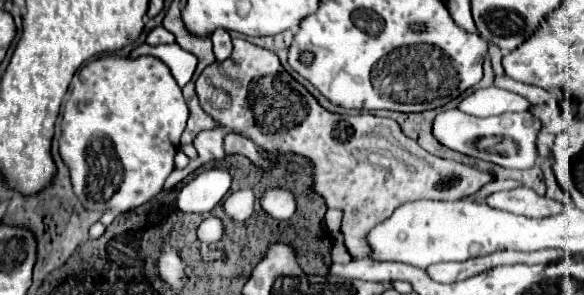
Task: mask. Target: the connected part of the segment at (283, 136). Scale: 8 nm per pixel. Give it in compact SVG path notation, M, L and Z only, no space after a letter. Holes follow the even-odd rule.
M222 28L212 32L212 44L218 61L206 67L201 74L210 80L210 84L228 94L218 102L218 112L210 112L216 118L218 128L202 130L196 136L194 146L198 150L198 158L192 160L184 170L174 170L168 176L164 190L176 188L206 162L222 160L224 134L240 132L268 152L294 152L312 160L314 190L326 200L328 208L338 208L344 212L342 234L346 238L350 256L368 258L372 254L366 240L368 232L376 224L390 218L398 206L420 198L464 200L494 180L494 176L488 172L428 154L418 146L416 140L408 138L400 124L391 118L372 114L342 116L328 112L300 82L296 82L284 70L278 56L266 48L254 46L238 37L230 42L230 34ZM230 54L232 60L238 56L238 68L230 74L232 78L228 78L220 68L220 62L224 62L222 60L226 60ZM258 114L262 114L262 118L256 118Z

